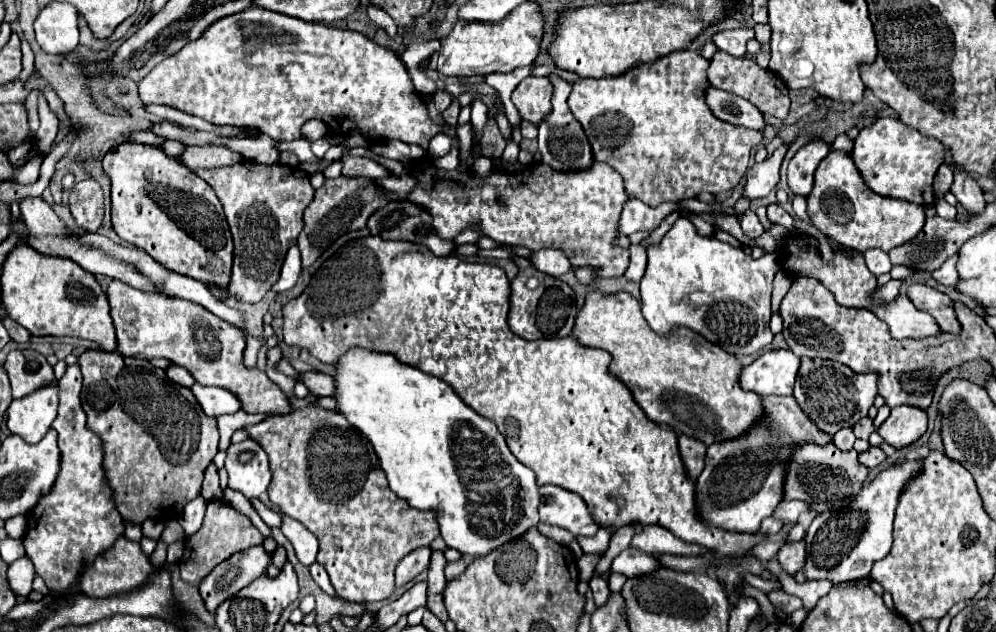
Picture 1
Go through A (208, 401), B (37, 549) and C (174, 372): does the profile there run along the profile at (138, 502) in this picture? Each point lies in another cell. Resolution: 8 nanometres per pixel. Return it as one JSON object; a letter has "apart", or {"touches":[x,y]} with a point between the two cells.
{"A":{"touches":[200,406]},"B":{"touches":[101,442]},"C":{"touches":[175,381]}}

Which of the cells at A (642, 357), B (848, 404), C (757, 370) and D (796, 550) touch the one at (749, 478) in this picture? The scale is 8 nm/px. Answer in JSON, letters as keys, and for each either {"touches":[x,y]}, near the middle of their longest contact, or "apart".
{"A":{"touches":[747,429]},"B":{"touches":[809,417]},"C":{"touches":[776,394]},"D":"apart"}

